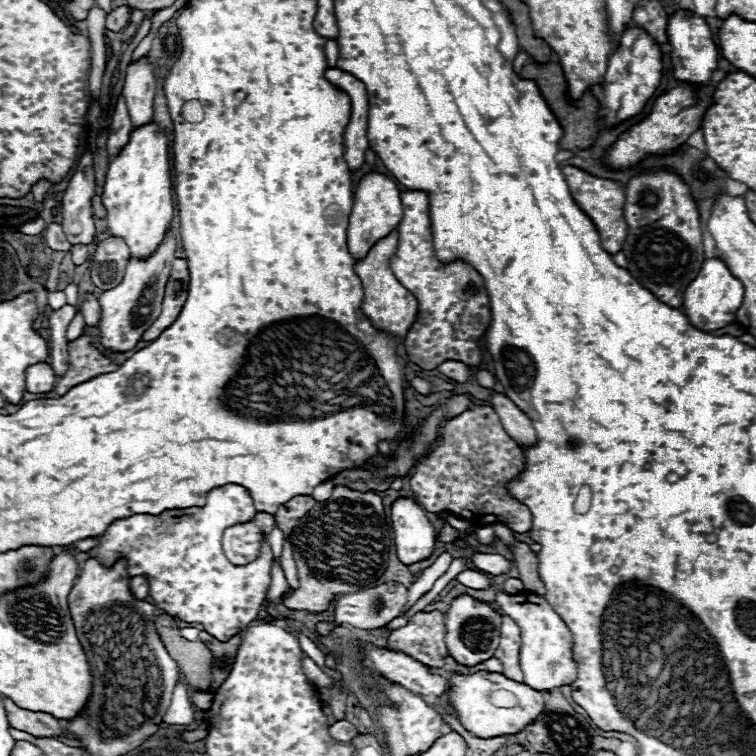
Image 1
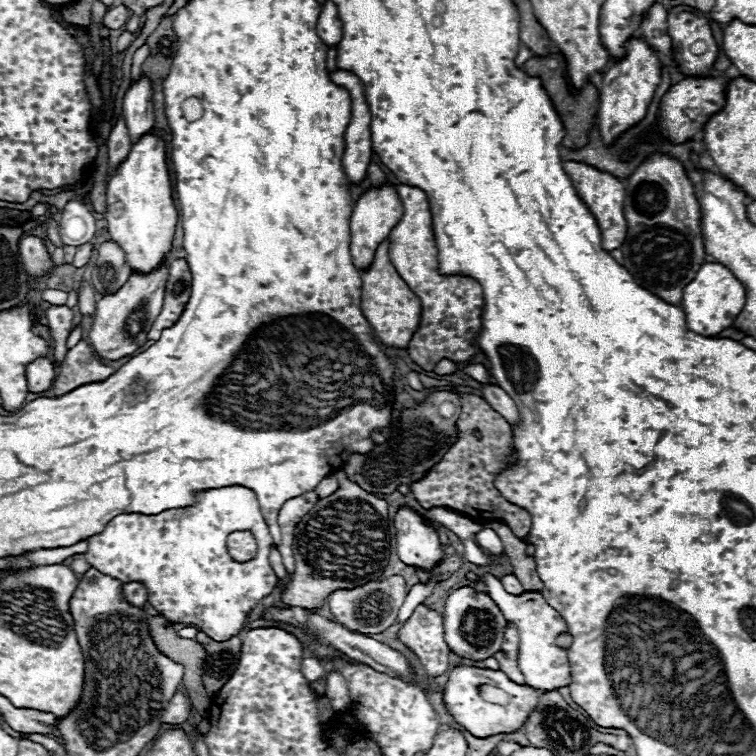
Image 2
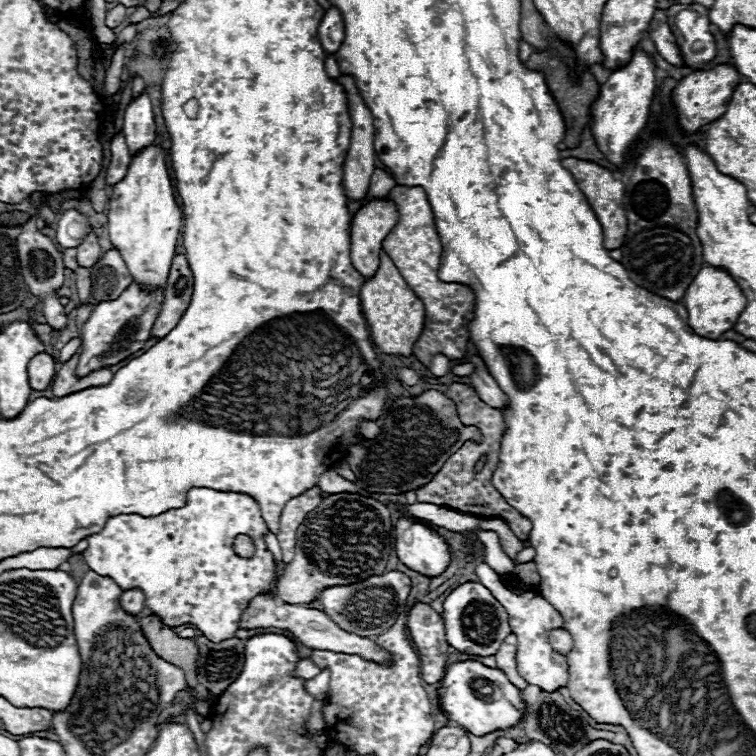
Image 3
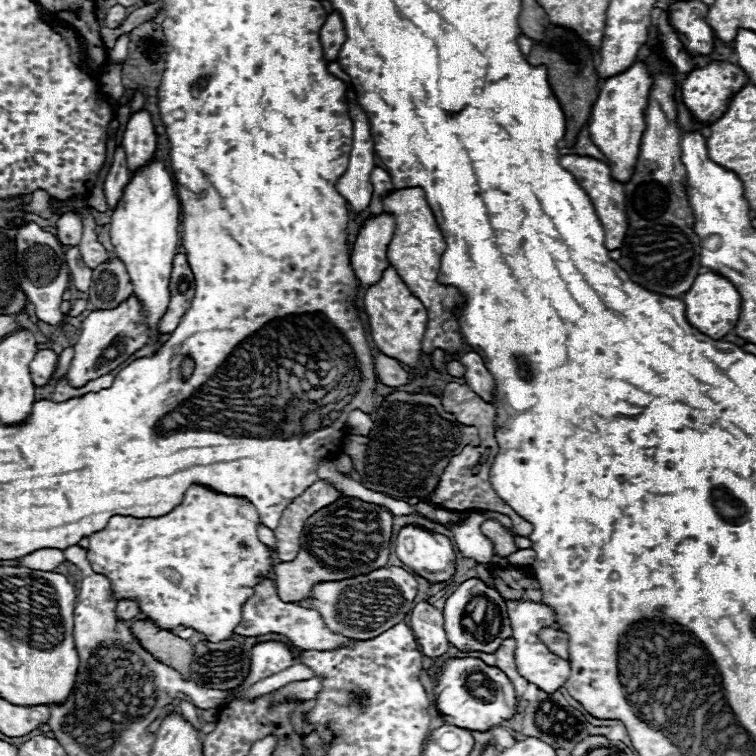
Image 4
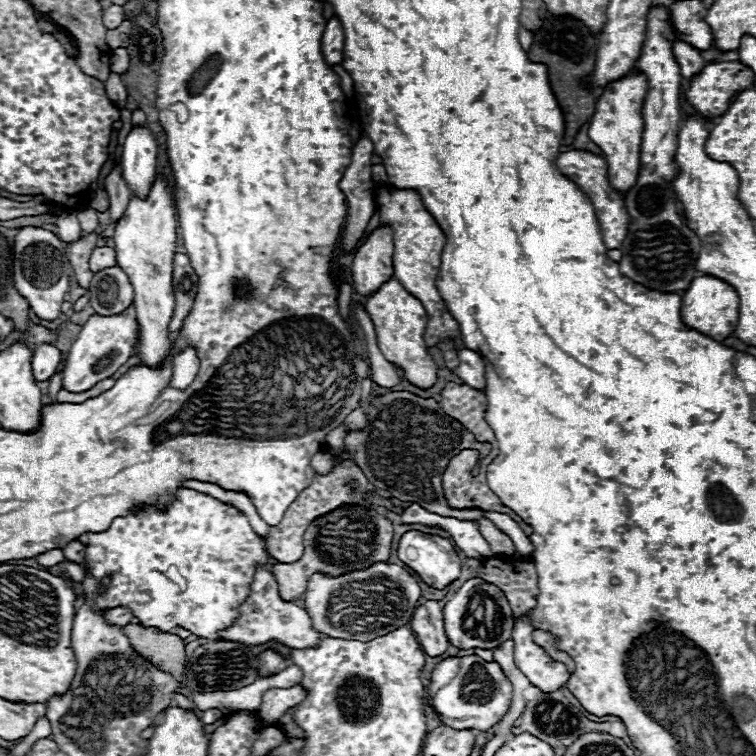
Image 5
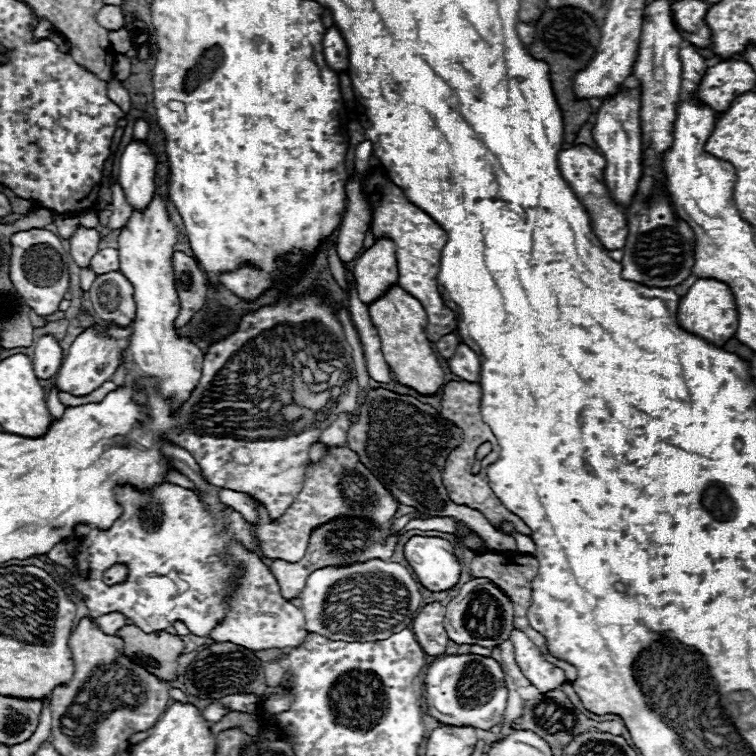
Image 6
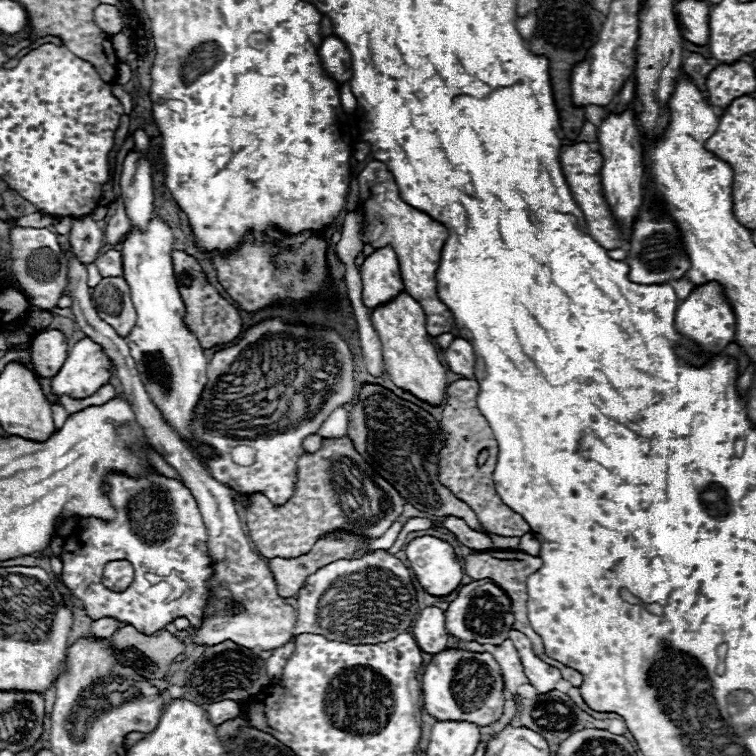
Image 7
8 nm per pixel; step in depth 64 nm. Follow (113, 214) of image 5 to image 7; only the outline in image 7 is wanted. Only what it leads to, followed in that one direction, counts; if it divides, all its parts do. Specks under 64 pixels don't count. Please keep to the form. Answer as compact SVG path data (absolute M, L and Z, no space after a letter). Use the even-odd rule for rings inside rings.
M118 198L116 202L116 214L110 218L108 226L106 226L106 242L108 244L120 244L126 236L126 232L130 230L130 220L124 212L124 206L122 206L122 200Z

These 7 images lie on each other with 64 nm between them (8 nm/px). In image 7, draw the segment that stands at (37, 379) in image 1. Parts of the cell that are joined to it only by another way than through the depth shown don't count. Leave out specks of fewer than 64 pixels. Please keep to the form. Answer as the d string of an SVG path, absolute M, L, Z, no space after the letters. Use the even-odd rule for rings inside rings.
M60 330L38 332L30 342L32 364L38 376L52 378L68 356L68 340Z

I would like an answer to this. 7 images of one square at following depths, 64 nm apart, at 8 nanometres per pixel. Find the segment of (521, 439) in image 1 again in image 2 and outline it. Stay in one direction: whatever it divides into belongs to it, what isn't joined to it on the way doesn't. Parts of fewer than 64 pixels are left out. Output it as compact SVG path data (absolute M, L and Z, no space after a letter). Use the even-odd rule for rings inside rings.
M480 384L480 392L482 398L496 410L500 412L508 424L518 424L520 422L520 414L516 410L516 404L512 402L512 398L496 384Z

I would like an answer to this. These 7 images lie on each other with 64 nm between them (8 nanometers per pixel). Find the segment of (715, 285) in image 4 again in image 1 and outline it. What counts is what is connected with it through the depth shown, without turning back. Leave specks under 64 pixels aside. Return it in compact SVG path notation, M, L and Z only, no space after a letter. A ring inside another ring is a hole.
M708 258L704 260L700 274L688 284L684 290L684 302L682 302L682 312L688 316L690 324L702 332L712 332L718 328L724 328L730 324L736 316L736 310L740 308L744 300L744 288L738 278L728 270L728 266L718 260L718 258Z

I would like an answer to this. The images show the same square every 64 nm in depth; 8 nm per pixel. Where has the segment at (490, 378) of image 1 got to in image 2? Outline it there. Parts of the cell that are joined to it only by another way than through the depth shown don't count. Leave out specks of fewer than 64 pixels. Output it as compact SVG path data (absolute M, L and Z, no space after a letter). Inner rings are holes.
M469 363L462 368L462 372L482 384L490 383L490 373L482 364Z

